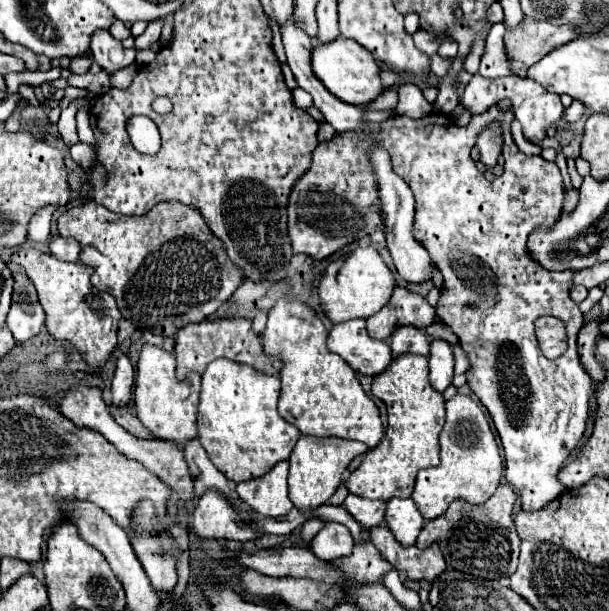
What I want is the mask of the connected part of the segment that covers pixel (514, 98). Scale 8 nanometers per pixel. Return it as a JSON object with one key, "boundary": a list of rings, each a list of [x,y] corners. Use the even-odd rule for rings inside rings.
{"boundary":[[[474,73],[470,83],[464,87],[464,91],[460,95],[460,105],[464,105],[464,109],[468,109],[472,115],[476,115],[476,113],[484,113],[492,105],[503,99],[512,101],[516,119],[522,125],[522,133],[532,143],[540,143],[546,137],[546,129],[550,125],[554,125],[560,119],[562,111],[564,111],[564,107],[560,103],[560,95],[546,91],[544,87],[540,87],[532,79],[520,79],[518,75],[498,77],[498,79],[484,79],[478,73]]]}

